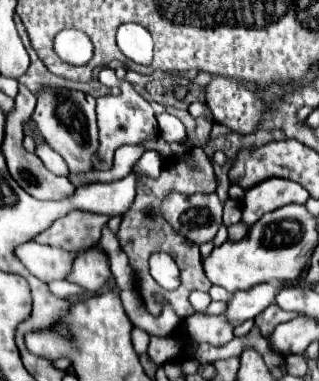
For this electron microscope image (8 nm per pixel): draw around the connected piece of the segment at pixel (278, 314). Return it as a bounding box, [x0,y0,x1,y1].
[254,304,296,340]

